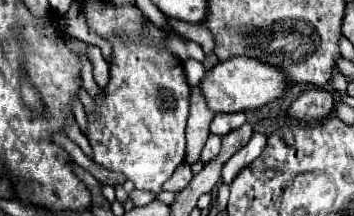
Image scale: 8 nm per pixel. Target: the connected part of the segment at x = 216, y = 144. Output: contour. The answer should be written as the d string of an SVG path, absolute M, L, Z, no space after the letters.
M210 135L206 145L204 145L204 149L202 149L202 153L200 153L200 161L208 163L212 157L218 155L218 151L220 151L220 137L218 135Z

